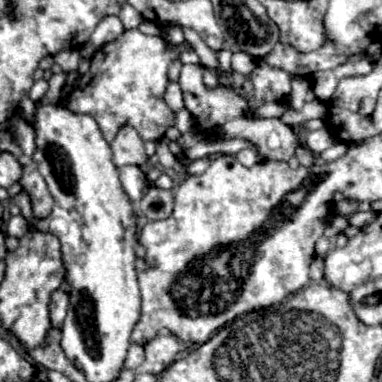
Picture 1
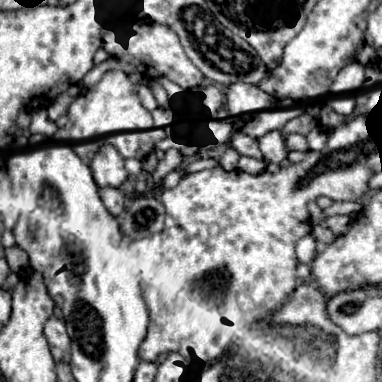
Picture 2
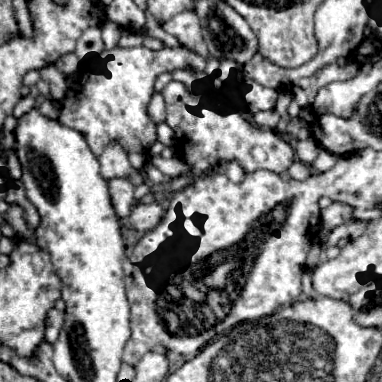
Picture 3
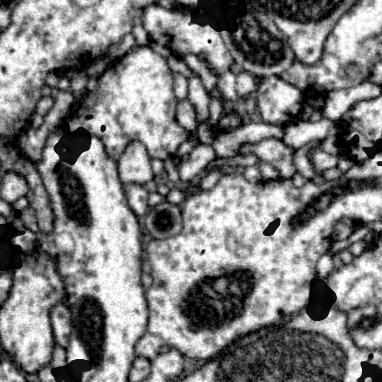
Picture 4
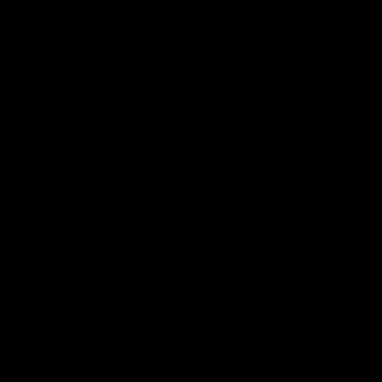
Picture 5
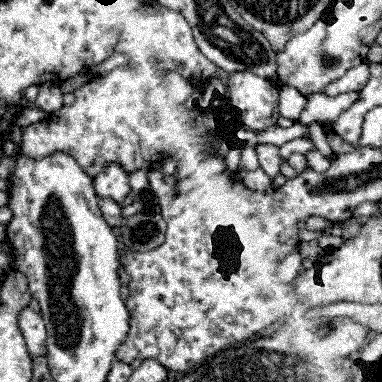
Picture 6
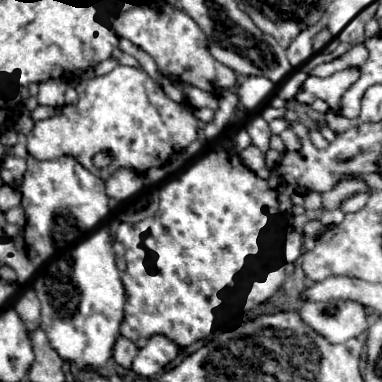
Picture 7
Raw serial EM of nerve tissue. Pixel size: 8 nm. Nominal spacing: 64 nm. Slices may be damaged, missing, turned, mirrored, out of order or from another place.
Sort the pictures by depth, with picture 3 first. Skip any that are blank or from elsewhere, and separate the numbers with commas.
3, 1, 4, 2, 6, 7

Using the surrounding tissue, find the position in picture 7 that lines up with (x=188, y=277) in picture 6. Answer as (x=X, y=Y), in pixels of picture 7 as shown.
(x=184, y=248)

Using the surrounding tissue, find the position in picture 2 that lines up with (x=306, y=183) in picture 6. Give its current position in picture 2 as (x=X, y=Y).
(x=308, y=162)

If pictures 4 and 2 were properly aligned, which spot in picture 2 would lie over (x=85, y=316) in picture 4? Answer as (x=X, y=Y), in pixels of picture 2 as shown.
(x=84, y=330)

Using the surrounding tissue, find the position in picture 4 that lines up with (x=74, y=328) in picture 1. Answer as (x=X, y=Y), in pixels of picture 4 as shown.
(x=78, y=344)

